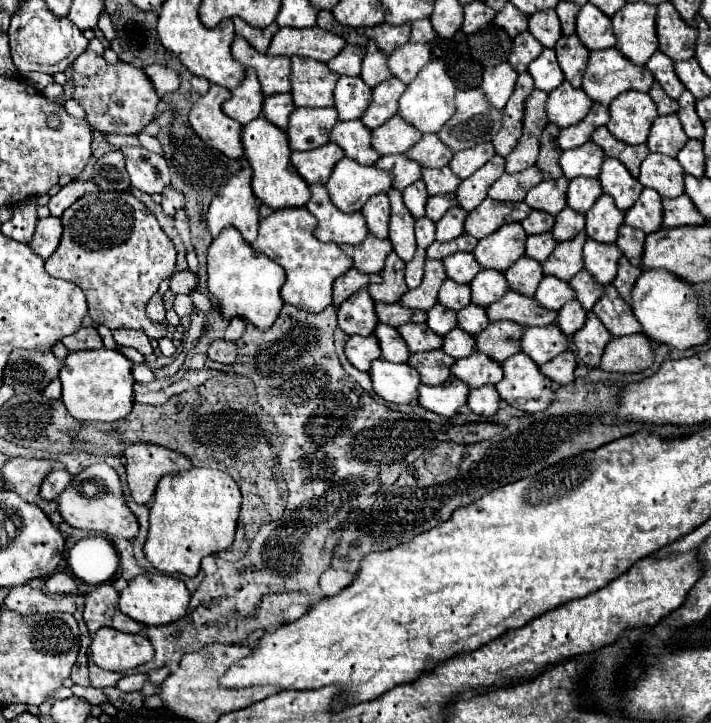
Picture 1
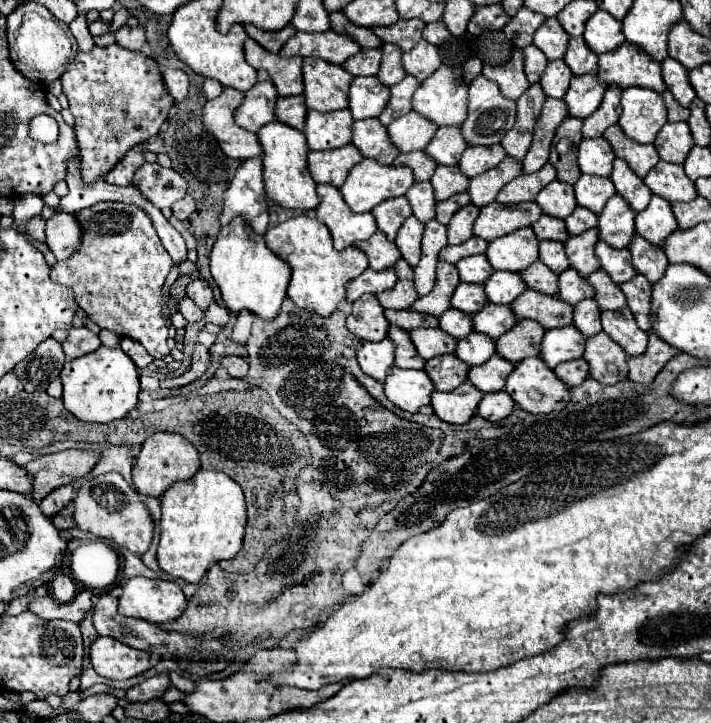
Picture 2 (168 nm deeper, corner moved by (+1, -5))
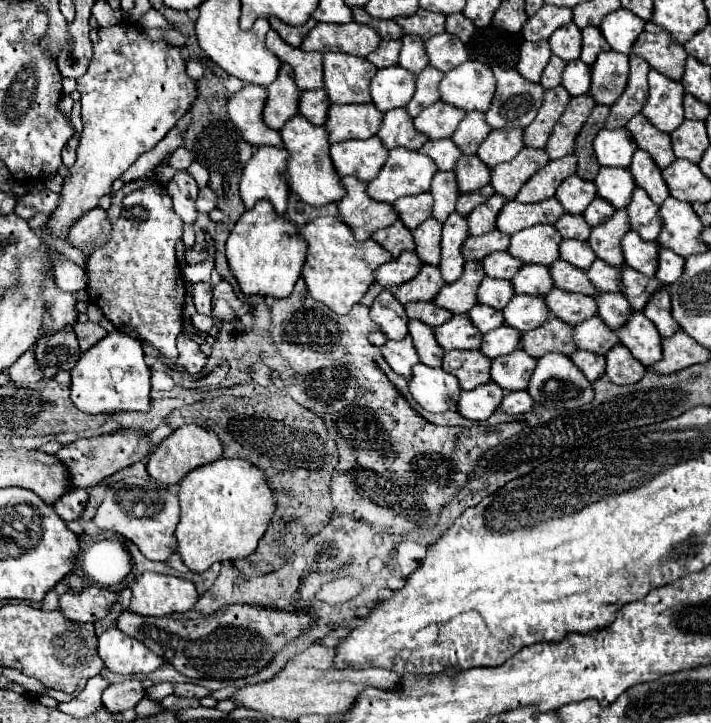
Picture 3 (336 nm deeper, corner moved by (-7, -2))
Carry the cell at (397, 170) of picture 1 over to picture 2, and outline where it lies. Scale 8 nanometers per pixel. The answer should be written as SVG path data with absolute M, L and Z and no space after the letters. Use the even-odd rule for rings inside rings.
M413 151L413 153L401 153L393 165L407 165L415 173L415 181L427 181L433 175L433 169L437 163L425 153L425 151Z

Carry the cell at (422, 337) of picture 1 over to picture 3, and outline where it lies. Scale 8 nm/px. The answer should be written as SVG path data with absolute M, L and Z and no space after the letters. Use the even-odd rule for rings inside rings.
M459 314L435 328L435 340L443 350L477 350L481 334L477 334L477 328L473 328L465 314Z

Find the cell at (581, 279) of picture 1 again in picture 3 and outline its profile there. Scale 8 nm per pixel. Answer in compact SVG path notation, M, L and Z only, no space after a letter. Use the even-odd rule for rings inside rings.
M625 264L619 268L619 274L621 274L621 284L623 284L621 292L635 310L643 310L651 294L663 286L661 282L657 282L657 278L645 278L643 274L637 274L637 270Z

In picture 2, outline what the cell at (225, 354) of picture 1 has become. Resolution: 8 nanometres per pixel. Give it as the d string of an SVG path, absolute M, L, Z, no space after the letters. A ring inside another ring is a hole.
M225 357L223 363L221 363L223 369L229 371L231 377L237 377L237 379L243 379L247 375L247 361L243 357Z

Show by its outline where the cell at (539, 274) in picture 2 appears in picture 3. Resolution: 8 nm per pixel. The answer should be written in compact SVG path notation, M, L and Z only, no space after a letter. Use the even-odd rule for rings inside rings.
M563 260L553 262L549 266L549 274L553 278L553 284L561 290L597 296L597 292L593 290L593 286L589 286L589 280L585 278L585 272L575 266L569 266L569 262L563 262Z

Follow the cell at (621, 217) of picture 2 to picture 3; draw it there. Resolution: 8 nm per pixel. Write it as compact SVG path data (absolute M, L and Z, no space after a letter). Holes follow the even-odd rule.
M635 188L633 198L627 206L627 216L631 230L635 230L643 240L657 240L661 230L661 220L657 218L657 206L645 194L645 190Z

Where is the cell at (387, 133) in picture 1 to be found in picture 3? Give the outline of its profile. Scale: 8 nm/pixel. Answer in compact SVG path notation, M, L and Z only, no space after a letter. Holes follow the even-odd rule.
M435 102L433 106L419 112L417 118L413 118L413 126L431 140L449 138L453 134L453 130L457 128L457 122L461 122L463 116L465 114L461 114L461 110L453 110L453 106Z

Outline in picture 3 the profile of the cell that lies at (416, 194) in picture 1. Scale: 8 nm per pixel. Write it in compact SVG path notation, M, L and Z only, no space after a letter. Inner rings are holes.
M437 172L433 176L429 192L433 196L433 218L445 222L445 218L455 210L455 202L459 196L453 172Z

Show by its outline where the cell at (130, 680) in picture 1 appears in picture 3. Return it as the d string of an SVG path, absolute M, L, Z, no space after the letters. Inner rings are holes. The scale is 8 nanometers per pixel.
M185 682L185 684L173 684L173 694L185 696L185 698L203 698L203 696L209 696L209 690L203 686Z

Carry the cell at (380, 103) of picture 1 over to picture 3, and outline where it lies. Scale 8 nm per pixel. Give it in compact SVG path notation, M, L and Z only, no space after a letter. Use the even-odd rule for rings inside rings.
M427 66L419 76L417 76L417 84L415 84L415 94L411 98L411 102L405 106L407 114L411 118L415 118L423 108L435 104L437 98L437 82L441 82L443 72L433 70L431 66Z

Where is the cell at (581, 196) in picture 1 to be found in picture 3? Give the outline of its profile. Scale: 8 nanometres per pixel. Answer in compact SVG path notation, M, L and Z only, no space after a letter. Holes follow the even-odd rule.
M601 168L595 178L595 186L597 196L607 200L617 210L629 204L631 192L635 188L633 176L627 170L613 170L613 168Z

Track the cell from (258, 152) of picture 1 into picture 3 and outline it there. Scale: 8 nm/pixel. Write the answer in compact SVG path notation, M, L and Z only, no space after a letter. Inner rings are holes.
M295 114L285 126L279 130L285 150L289 152L287 158L287 184L293 194L299 196L301 202L309 206L321 206L329 202L339 202L345 196L345 188L339 184L341 178L337 178L337 172L333 170L333 164L329 162L329 142L327 132L323 126L309 124L303 116Z

